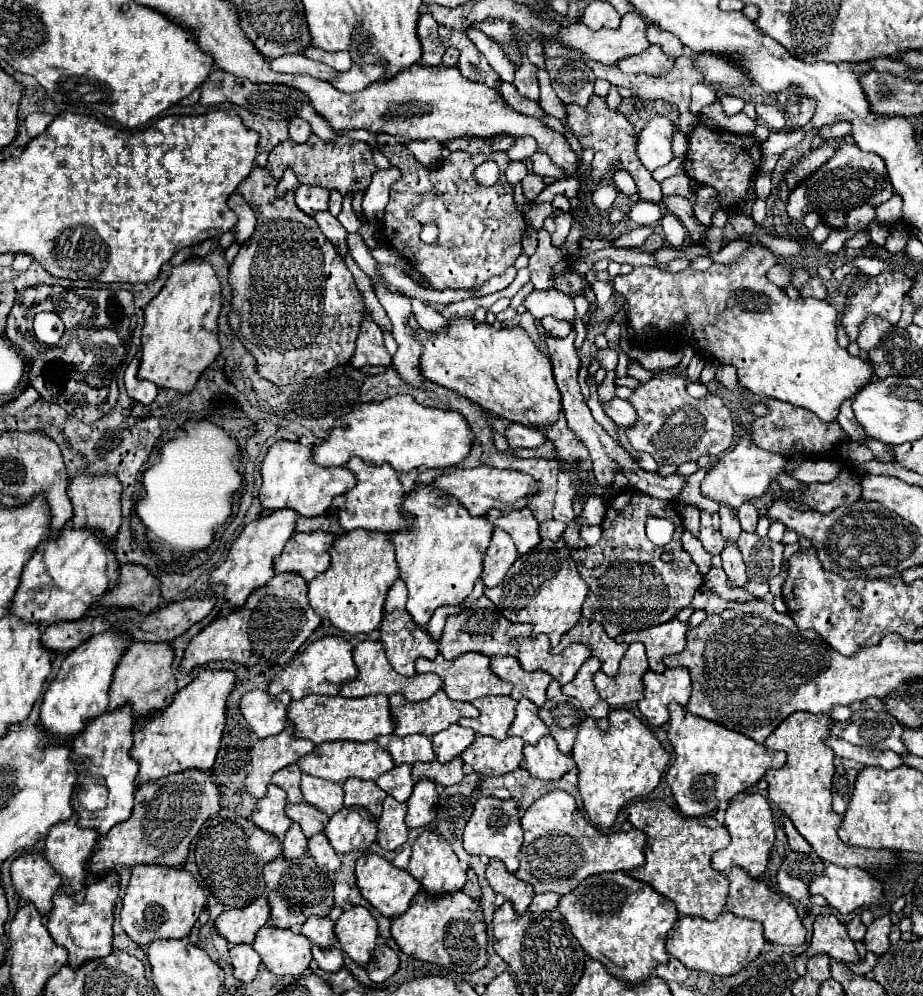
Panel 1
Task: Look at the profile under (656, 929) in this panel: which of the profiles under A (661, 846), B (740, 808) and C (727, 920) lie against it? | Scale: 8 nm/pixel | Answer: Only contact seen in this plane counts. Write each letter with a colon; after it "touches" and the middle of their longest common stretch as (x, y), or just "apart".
A: touches (655, 890)
B: apart
C: touches (666, 936)

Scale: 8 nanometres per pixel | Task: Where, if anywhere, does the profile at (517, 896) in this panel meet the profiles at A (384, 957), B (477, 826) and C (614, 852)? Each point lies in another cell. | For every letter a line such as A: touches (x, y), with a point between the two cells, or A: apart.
A: apart
B: touches (503, 864)
C: touches (525, 881)

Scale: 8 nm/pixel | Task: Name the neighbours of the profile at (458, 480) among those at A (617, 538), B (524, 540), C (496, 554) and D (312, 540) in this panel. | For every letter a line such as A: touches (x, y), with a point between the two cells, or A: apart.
A: apart
B: touches (505, 510)
C: apart
D: apart

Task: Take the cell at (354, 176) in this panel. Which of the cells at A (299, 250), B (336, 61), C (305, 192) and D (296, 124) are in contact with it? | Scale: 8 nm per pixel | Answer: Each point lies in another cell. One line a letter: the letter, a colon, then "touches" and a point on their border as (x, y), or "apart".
A: touches (271, 174)
B: apart
C: touches (316, 185)
D: touches (297, 141)

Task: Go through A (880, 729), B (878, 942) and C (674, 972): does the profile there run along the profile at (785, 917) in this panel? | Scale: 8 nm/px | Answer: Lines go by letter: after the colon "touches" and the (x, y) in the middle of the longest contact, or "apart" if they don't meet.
A: apart
B: apart
C: apart

